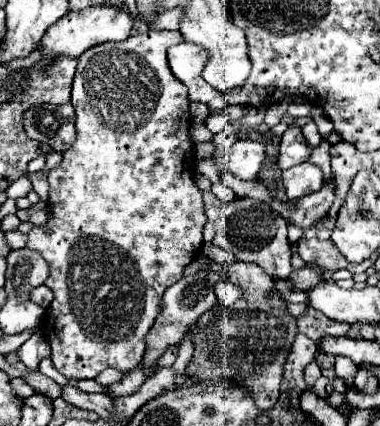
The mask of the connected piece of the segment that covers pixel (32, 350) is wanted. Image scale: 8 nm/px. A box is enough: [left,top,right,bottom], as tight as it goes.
[16,332,50,370]

